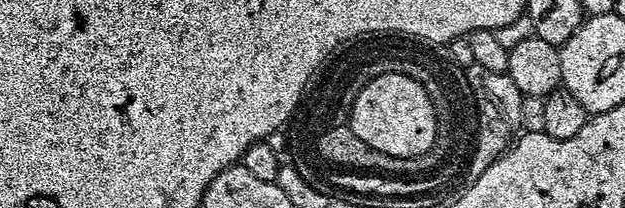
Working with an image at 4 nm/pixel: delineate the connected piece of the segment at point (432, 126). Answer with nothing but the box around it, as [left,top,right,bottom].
[348,73,437,159]

